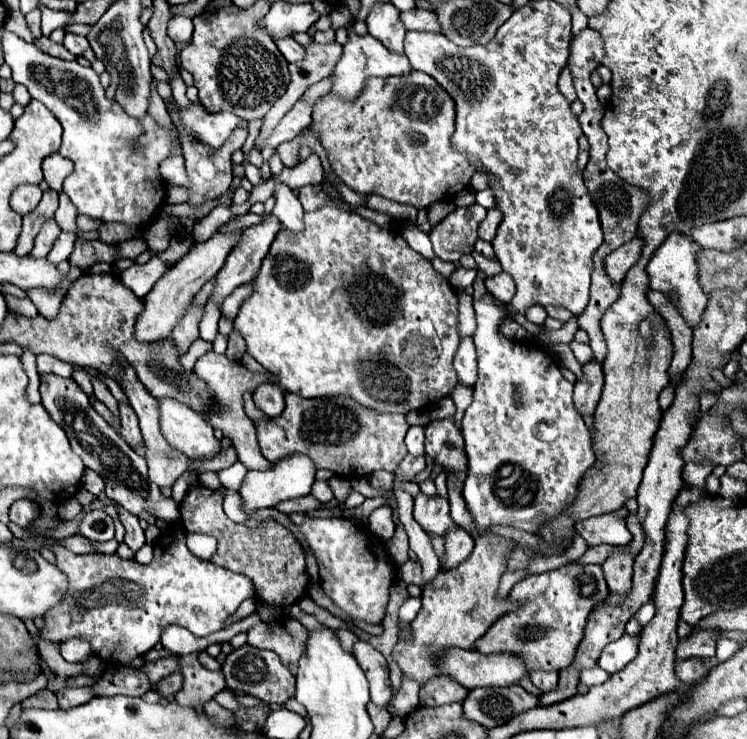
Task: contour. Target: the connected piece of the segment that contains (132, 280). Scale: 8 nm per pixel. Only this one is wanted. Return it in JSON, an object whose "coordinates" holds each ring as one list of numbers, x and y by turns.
{"coordinates":[[151,258,145,266,131,266,127,268,127,272,121,272,121,282,137,296,143,298,151,292,151,288,155,286,155,282,169,272,171,264,161,260,161,258]]}

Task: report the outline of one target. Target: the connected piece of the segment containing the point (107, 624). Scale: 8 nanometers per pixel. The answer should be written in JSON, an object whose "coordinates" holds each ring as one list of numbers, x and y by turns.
{"coordinates":[[181,524,175,526,175,528,171,528,169,532,171,532,171,534,163,534,163,536,159,538,159,542,155,544,155,558,153,558,151,564,147,564,147,566,143,566,143,564,139,564,139,562,135,562,135,560,123,560,123,558,119,558,117,554,73,554,71,550,67,550,67,548,63,548,63,546,53,546,53,554,55,554,55,558,57,558,57,568,69,578,69,590,67,590,65,598,63,598,51,612,47,612,47,616,45,616,45,630,41,632,41,636,43,636,45,640,51,640,51,642,65,642,65,640,69,640,69,638,83,638,83,640,91,642,93,652,95,652,101,660,127,664,127,662,131,662,133,658,147,654,147,652,161,640,161,632,163,632,171,622,177,622,179,626,189,628,195,636,209,636,209,634,225,628,227,618,237,612,239,604,241,604,243,600,255,596,255,588,253,588,251,580,249,580,247,576,243,576,243,574,235,574,235,572,229,572,227,568,215,566,213,562,203,562,203,560,195,558,195,556,189,552,189,548,185,546,185,536,187,536,187,532,185,532,185,528,183,528]]}

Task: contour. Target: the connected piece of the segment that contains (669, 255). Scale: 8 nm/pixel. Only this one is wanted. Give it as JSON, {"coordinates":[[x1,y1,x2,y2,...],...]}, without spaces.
{"coordinates":[[673,232,667,236,667,240,657,248,653,258,647,264,647,274,651,280,651,290,675,296,679,300,679,314,685,318,685,322,695,328,703,316,703,308,707,308,707,294,701,290,697,282,697,262,695,254,699,250,699,244,689,242,679,232]]}

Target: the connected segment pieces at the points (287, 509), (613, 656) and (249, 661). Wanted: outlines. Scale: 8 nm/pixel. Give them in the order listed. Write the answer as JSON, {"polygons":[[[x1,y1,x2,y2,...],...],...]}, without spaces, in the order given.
{"polygons":[[[311,494,303,496,303,498,295,498,295,500,285,500,281,504,277,504,275,508,283,514,291,514,291,512,311,512,315,508,319,508,319,500,315,500]],[[623,634,619,640,607,644,601,652,601,658,599,658,599,666,613,674,613,672,619,672,621,668,625,668,633,658,635,658,635,652,637,652,637,636,631,636,631,634]],[[249,644,233,650,227,656,223,664,223,676,227,680,227,690,239,690,239,692,257,696,259,700,273,704,273,706,281,706,285,700,289,700,295,694,295,678,279,662,279,656,271,650,259,650]]]}

